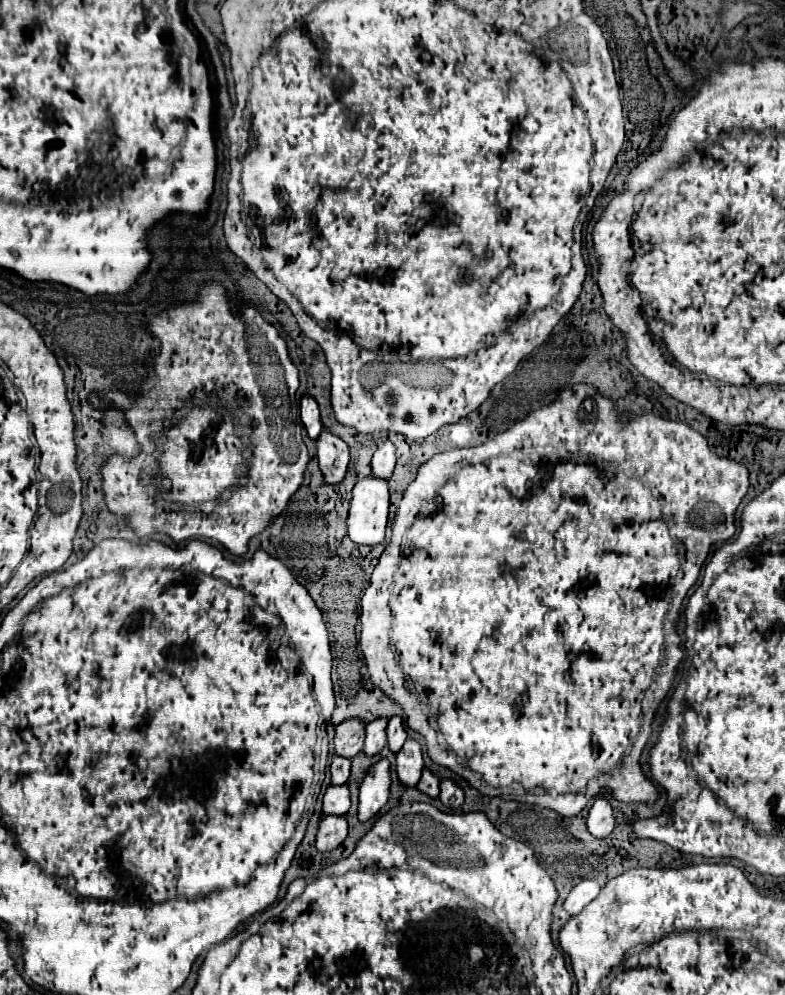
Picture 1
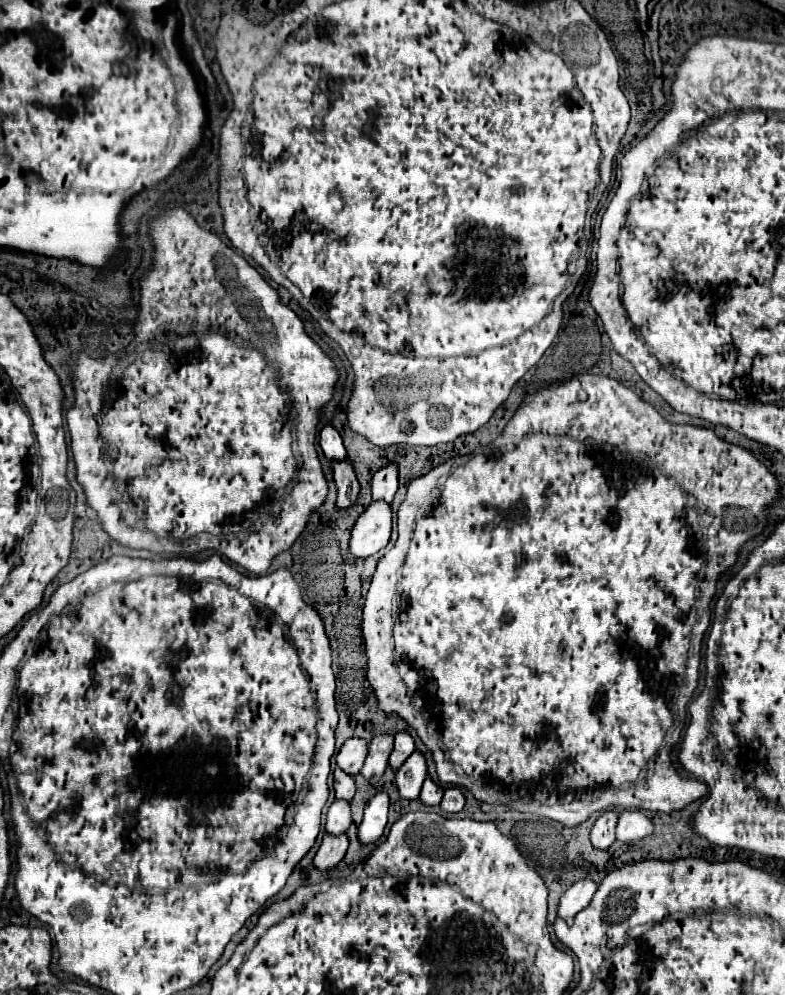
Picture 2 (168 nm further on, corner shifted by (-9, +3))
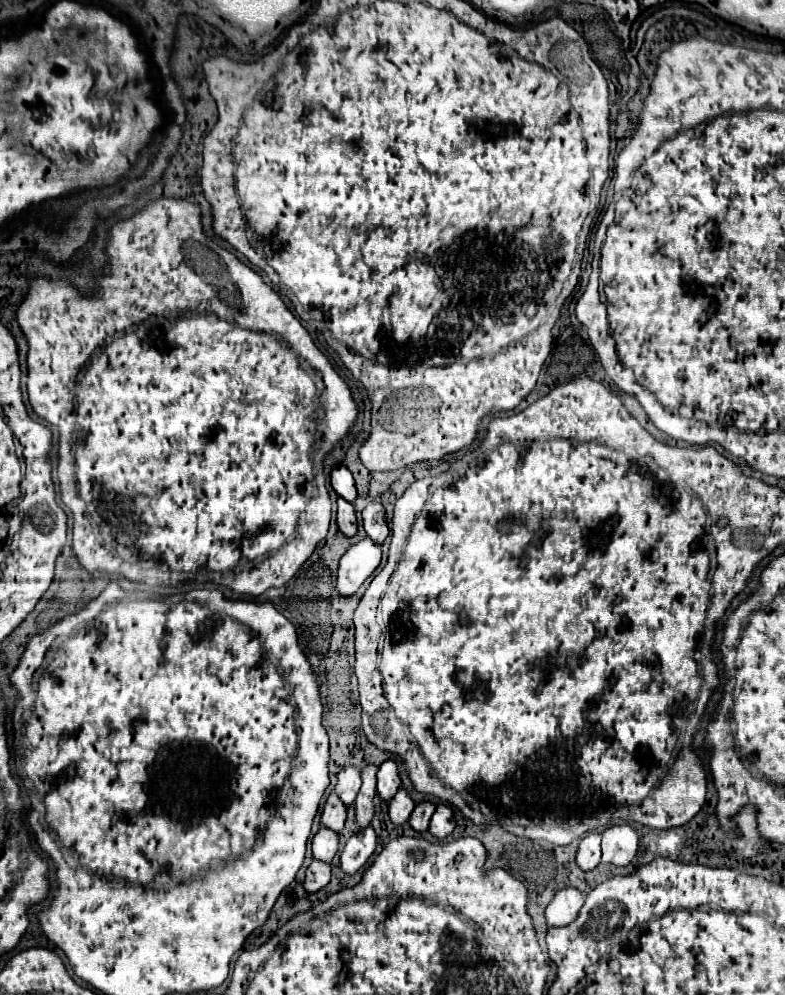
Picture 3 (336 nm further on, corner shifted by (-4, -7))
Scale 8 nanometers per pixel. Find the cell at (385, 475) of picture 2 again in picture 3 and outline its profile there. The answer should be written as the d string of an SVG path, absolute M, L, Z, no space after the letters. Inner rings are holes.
M372 499L366 509L362 511L362 519L364 519L364 529L368 533L370 539L374 539L376 543L384 543L384 539L388 537L388 519L386 519L386 511L380 499Z

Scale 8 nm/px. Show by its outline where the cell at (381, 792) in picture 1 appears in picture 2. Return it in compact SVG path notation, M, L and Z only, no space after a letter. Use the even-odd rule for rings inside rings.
M377 793L365 807L365 817L359 823L359 843L373 845L381 839L383 829L387 825L387 811L389 811L389 797L385 793Z

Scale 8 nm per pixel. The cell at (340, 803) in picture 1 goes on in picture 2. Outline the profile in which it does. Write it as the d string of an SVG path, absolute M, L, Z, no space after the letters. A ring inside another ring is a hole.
M333 801L329 811L327 811L327 821L325 821L325 829L331 835L341 835L349 829L351 825L351 809L349 803L343 801Z

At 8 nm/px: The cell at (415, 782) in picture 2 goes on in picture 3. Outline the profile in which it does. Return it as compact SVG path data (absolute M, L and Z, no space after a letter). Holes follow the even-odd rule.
M400 787L398 793L390 799L390 805L388 805L388 815L390 815L390 819L392 819L396 825L402 825L402 823L408 821L412 809L414 809L414 801L412 801L410 793L408 793L404 787Z

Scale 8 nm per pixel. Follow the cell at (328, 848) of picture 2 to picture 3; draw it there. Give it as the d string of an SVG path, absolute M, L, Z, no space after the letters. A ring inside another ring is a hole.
M314 859L310 863L310 867L306 869L304 889L310 891L310 893L314 893L314 891L320 891L322 887L326 887L330 883L330 871L332 871L332 865L328 861Z

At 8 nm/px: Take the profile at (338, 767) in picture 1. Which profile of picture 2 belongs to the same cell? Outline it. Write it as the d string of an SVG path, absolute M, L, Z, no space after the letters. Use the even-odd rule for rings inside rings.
M335 769L333 789L335 789L335 799L351 801L355 795L355 779L351 779L351 775L343 775L343 771Z

